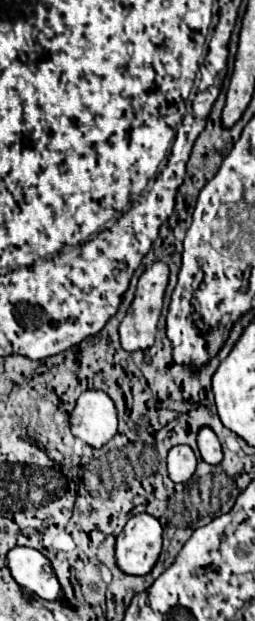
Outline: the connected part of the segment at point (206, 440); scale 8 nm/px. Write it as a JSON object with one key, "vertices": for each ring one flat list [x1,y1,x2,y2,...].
{"vertices":[[202,428,198,434,198,450,204,462,216,466,222,462,222,446,210,428]]}

